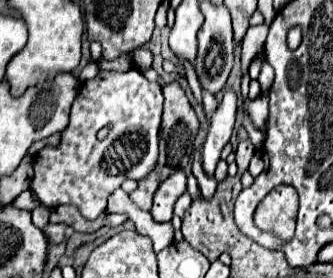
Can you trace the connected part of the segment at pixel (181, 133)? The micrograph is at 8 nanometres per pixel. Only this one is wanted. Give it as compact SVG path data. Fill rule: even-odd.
M178 81L166 83L164 85L164 115L162 115L162 125L160 125L160 159L158 159L156 171L152 171L152 175L148 175L142 181L138 181L138 189L129 194L130 199L142 211L150 211L150 207L152 207L152 195L160 187L160 183L168 175L172 175L176 171L182 171L190 163L192 149L194 149L194 139L198 135L198 129L200 129L198 115L196 115L194 107L190 105L184 89L178 85Z

